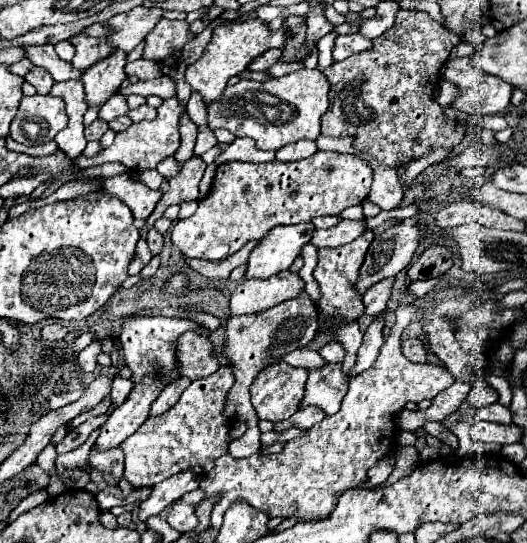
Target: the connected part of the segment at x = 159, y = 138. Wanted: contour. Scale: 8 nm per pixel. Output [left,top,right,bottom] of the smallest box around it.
[78,98,182,172]

